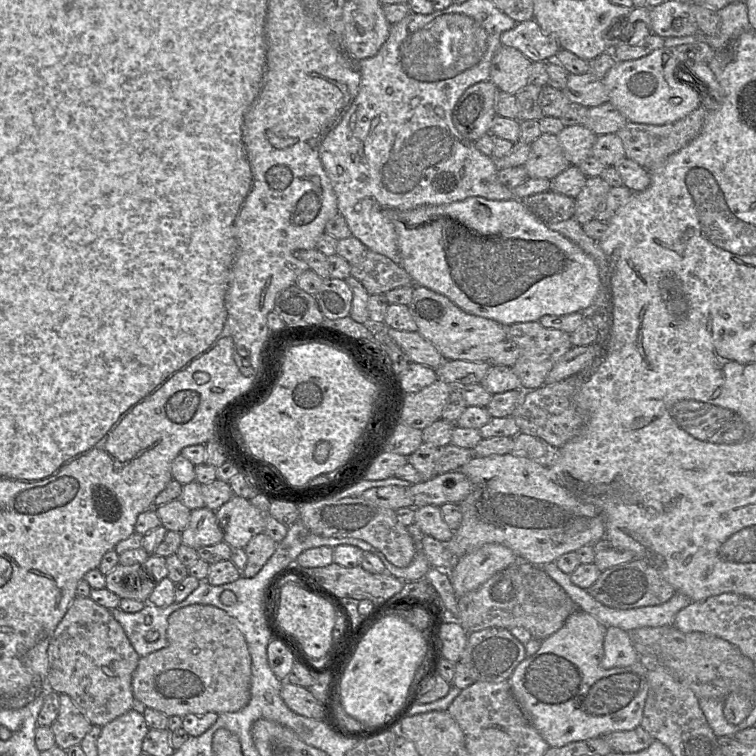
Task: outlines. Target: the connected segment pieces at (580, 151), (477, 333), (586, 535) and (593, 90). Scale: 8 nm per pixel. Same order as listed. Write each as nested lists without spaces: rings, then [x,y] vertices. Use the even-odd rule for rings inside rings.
[[[585,125],[565,126],[556,136],[570,165],[578,166],[592,156],[597,135]]]
[[[414,286],[408,307],[417,324],[418,332],[438,349],[444,359],[489,361],[496,345],[507,338],[508,326],[492,319],[469,314],[446,296],[423,286]]]
[[[511,453],[473,457],[456,471],[462,471],[471,482],[471,492],[459,503],[463,517],[461,525],[454,531],[453,537],[445,542],[446,548],[456,559],[485,544],[499,543],[510,548],[520,561],[543,566],[555,562],[563,554],[593,545],[605,537],[602,512],[595,505],[577,499],[549,478],[548,460],[532,460]]]
[[[592,73],[570,74],[562,90],[571,103],[578,103],[588,108],[599,106],[609,101],[609,96],[602,79]]]

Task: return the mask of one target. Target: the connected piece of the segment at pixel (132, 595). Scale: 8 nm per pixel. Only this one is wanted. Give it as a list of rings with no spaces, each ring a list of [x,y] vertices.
[[[118,564],[105,574],[105,588],[116,594],[120,599],[133,599],[148,603],[156,583],[147,577],[143,565],[123,566]]]

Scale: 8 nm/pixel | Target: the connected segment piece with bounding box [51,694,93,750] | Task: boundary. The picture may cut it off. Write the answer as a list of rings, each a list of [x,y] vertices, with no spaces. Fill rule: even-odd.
[[[59,694],[58,715],[51,725],[56,746],[66,750],[79,745],[93,725],[66,694]]]

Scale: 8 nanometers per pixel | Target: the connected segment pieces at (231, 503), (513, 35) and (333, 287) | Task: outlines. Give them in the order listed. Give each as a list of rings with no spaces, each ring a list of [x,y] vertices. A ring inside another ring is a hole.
[[[233,495],[215,511],[223,541],[232,549],[243,548],[252,537],[265,530],[265,516],[248,499]]]
[[[534,19],[517,23],[501,35],[501,45],[515,48],[531,62],[555,60],[560,51],[557,40],[545,34]]]
[[[323,279],[314,296],[325,319],[334,320],[349,316],[352,291],[344,279]]]

